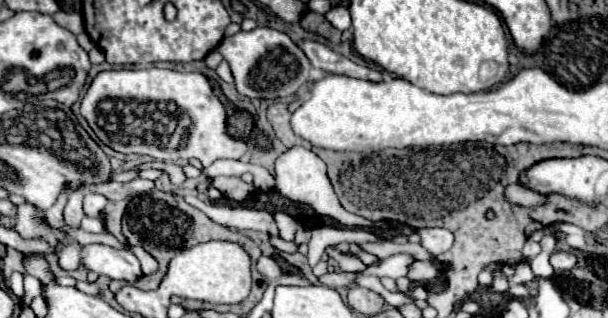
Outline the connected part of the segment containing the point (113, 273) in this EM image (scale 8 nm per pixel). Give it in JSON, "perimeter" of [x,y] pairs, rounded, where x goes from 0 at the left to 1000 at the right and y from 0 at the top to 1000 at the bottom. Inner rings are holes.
{"perimeter":[[[145,767],[135,774],[135,843],[151,849],[158,862],[181,868],[184,881],[211,881],[224,887],[230,855],[230,824],[217,799],[214,780],[184,780],[171,767]]]}

